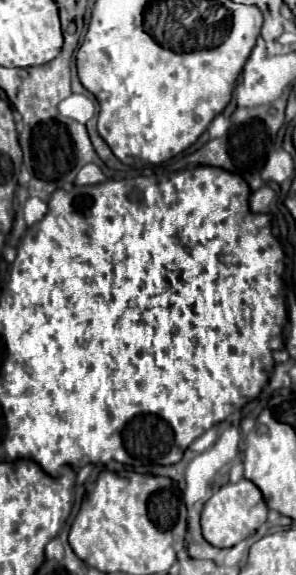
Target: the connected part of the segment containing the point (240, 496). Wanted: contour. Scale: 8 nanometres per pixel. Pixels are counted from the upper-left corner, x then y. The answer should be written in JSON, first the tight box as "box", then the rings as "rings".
{"box":[201,478,269,548],"rings":[[[243,478],[235,484],[229,482],[229,484],[221,486],[219,492],[215,492],[203,506],[203,514],[201,514],[203,536],[209,544],[213,544],[217,548],[231,548],[237,542],[255,534],[255,530],[267,520],[267,512],[269,512],[269,508],[263,500],[263,494],[251,480]]]}

